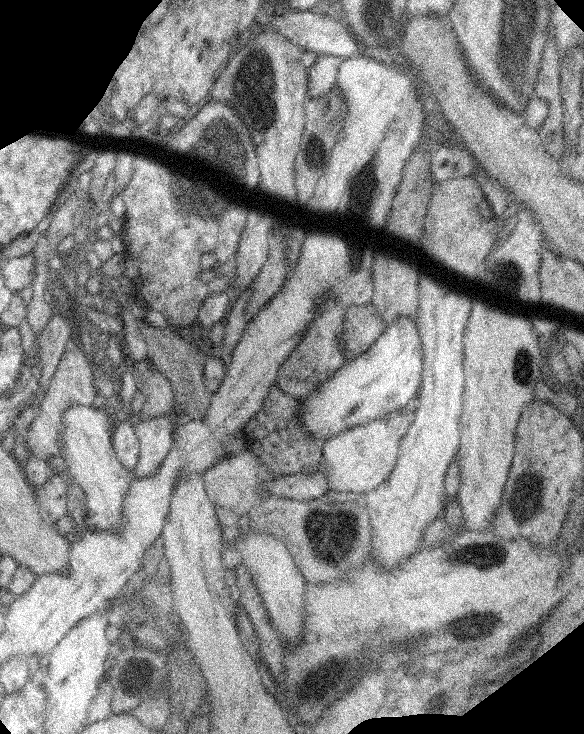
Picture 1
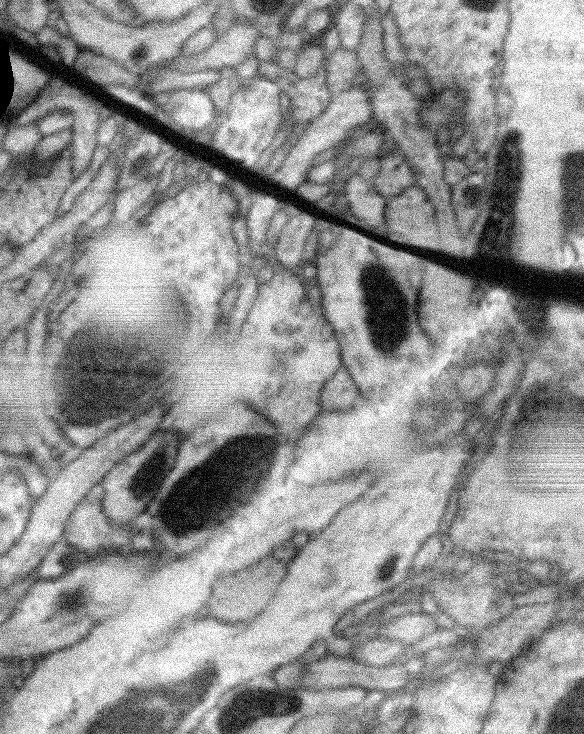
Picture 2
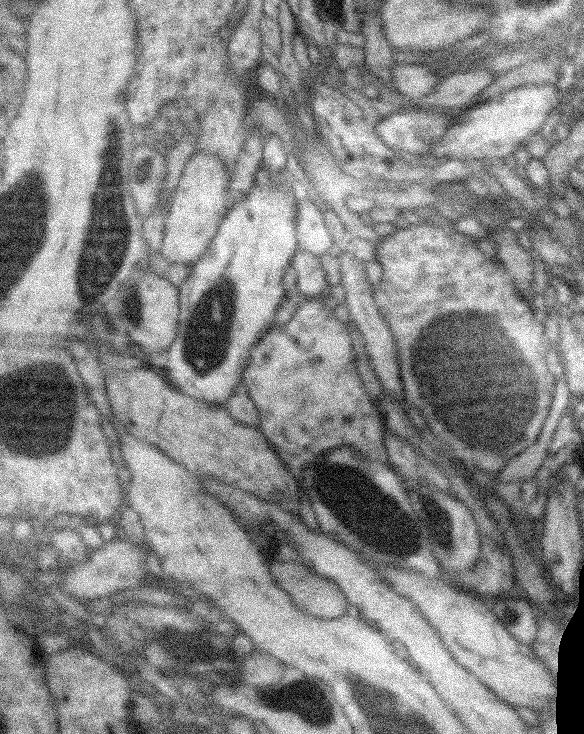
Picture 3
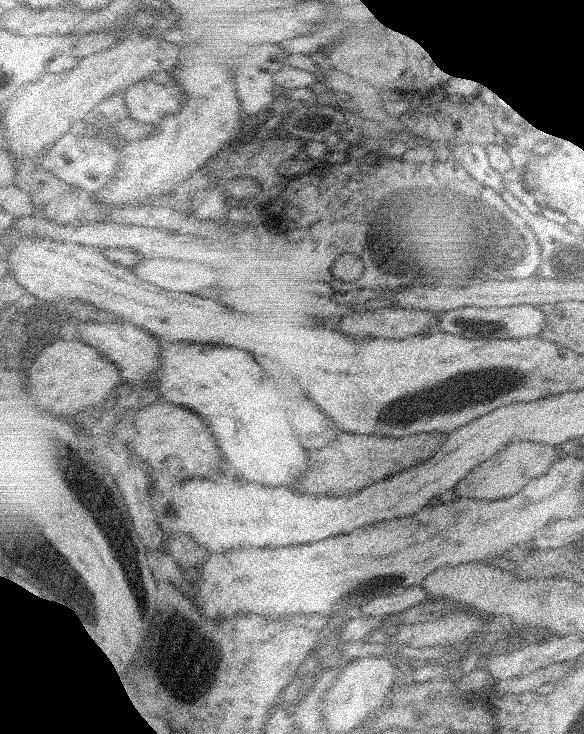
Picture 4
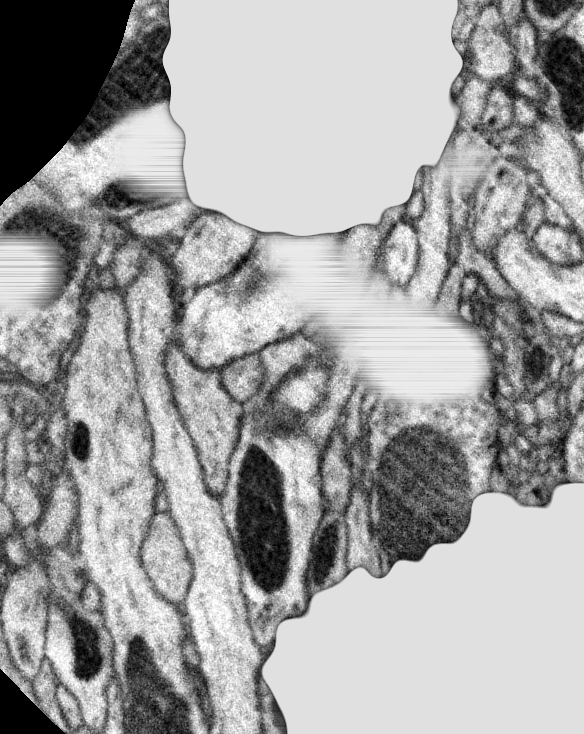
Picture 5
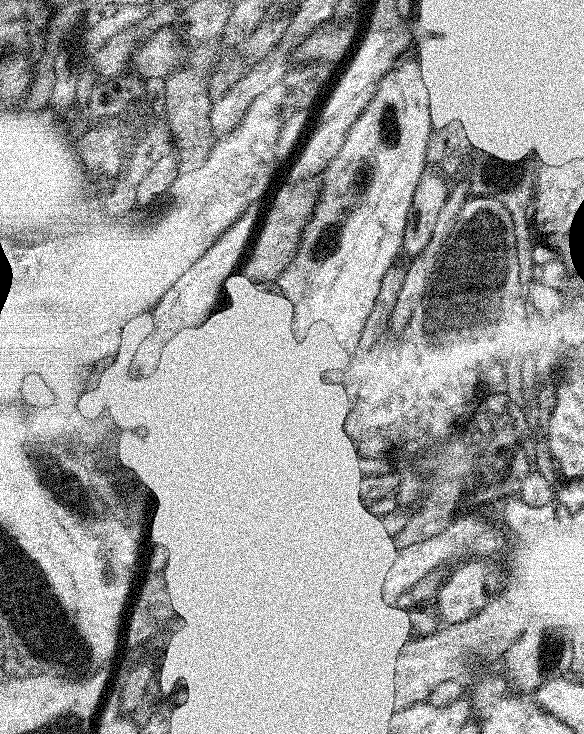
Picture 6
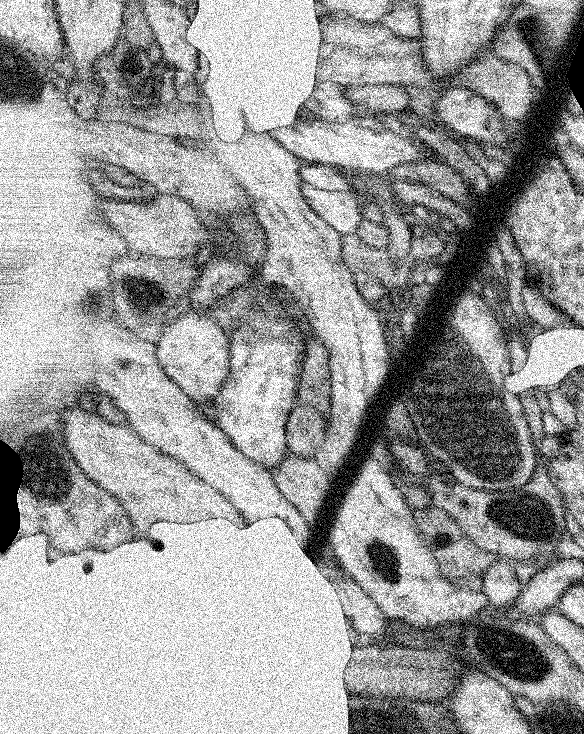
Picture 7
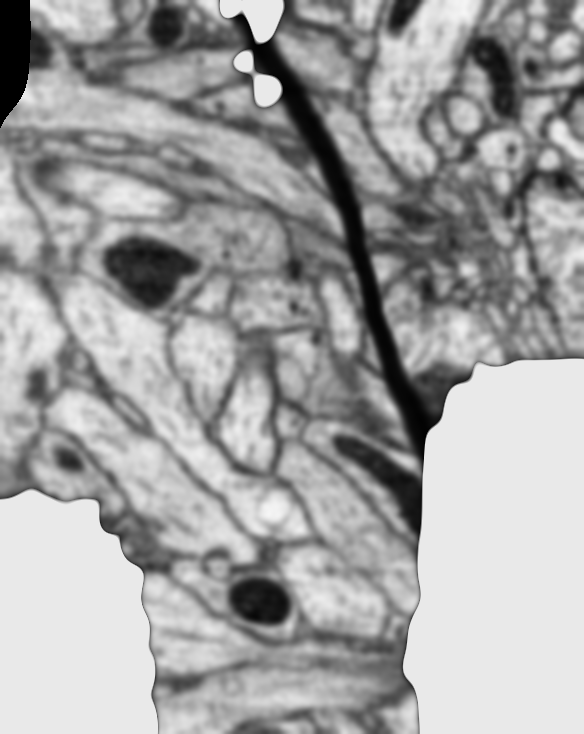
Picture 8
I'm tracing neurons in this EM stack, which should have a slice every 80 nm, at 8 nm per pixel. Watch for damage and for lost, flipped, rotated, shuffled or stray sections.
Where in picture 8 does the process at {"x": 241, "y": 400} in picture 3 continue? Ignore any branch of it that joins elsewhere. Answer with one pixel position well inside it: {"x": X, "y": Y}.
{"x": 290, "y": 422}

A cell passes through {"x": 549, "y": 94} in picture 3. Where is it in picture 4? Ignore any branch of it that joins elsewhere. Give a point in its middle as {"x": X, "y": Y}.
{"x": 151, "y": 165}

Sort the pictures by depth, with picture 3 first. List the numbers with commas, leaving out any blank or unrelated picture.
3, 2, 5, 4, 6, 7, 1, 8

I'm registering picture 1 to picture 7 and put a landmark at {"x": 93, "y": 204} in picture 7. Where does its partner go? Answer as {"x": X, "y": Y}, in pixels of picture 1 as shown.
{"x": 283, "y": 626}

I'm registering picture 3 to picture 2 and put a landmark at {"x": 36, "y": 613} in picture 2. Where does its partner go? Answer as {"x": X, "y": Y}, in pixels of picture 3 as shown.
{"x": 540, "y": 678}

